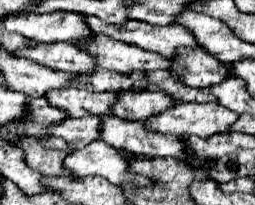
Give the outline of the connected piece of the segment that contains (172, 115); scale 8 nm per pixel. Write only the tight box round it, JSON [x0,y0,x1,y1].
[145,102,239,138]

